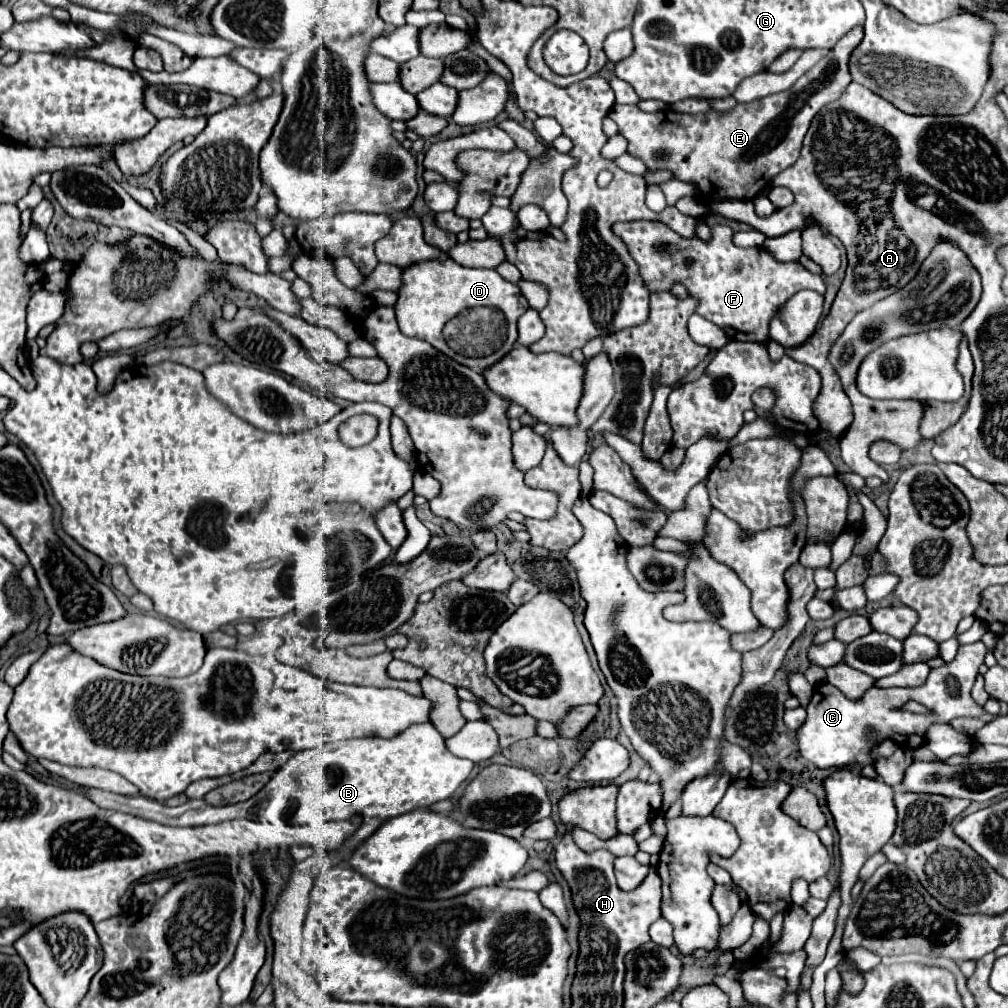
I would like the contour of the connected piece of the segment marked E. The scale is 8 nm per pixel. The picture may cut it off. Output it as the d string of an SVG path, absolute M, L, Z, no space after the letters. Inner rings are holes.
M855 27L791 89L751 103L737 103L731 111L687 115L663 109L645 113L637 105L615 105L609 117L629 141L627 151L633 157L639 157L649 169L669 169L675 173L675 179L695 183L701 191L701 201L753 199L769 187L779 171L791 167L799 159L801 143L811 119L821 107L837 101L851 83L847 61L861 39L863 29ZM661 151L667 155L663 157Z

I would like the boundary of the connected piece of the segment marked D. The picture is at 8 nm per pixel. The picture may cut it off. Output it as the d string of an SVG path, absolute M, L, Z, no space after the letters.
M449 257L405 269L397 295L395 315L405 335L425 339L441 353L477 371L493 365L513 349L519 315L529 307L519 287L503 279L495 269L463 267Z

